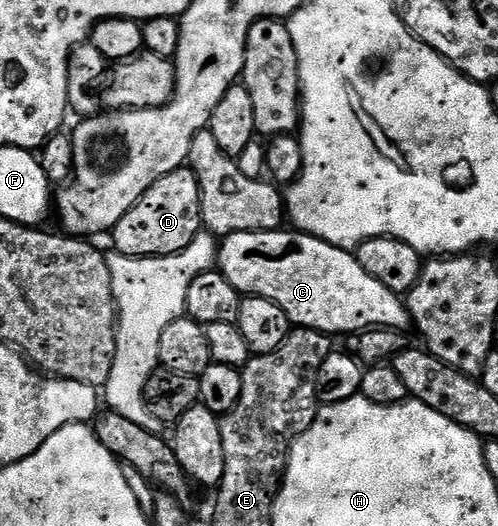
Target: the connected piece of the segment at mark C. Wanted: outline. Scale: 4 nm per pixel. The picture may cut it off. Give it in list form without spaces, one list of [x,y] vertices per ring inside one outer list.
[[[271,229],[268,233],[230,233],[219,245],[219,271],[242,295],[271,299],[279,303],[290,326],[318,329],[321,333],[352,335],[362,329],[408,330],[411,325],[409,309],[398,294],[392,293],[379,279],[367,275],[350,250],[340,249],[309,233]]]

